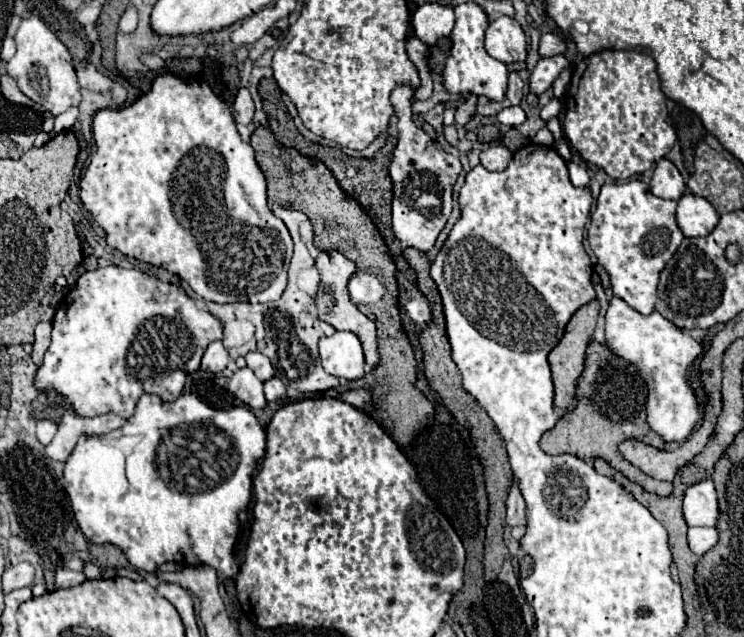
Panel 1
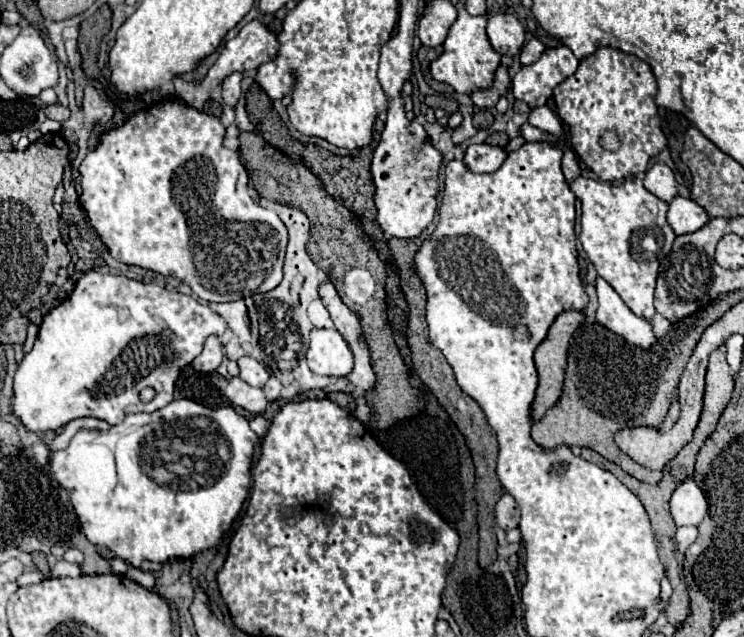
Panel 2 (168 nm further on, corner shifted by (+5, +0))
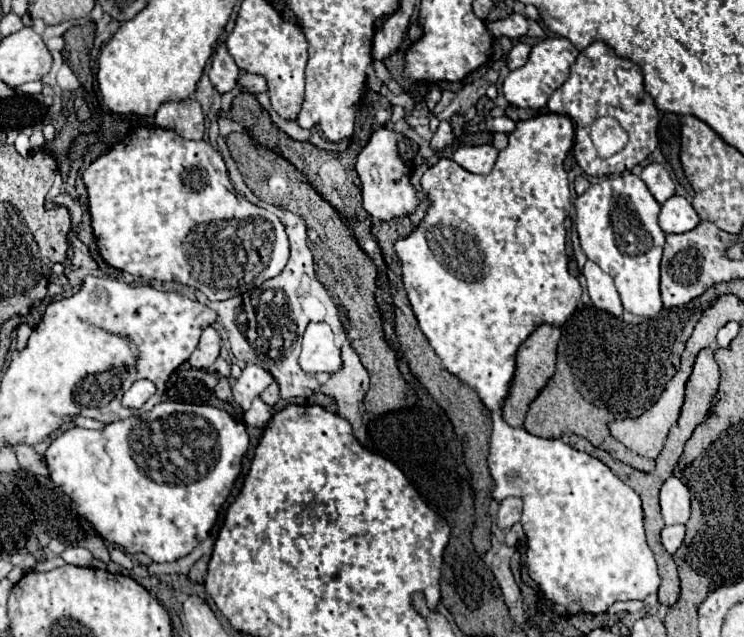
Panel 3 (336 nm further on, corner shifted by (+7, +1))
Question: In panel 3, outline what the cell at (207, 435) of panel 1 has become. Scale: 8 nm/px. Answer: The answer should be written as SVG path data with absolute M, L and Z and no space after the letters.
M167 401L167 403L159 403L155 405L151 411L147 411L145 415L139 417L131 417L125 421L117 421L117 423L109 423L105 425L101 431L91 431L91 429L81 429L81 427L73 427L65 433L61 433L47 449L45 453L45 461L47 461L47 469L49 469L49 477L51 481L71 497L75 511L93 525L93 529L109 543L121 547L125 553L135 555L135 553L145 553L147 557L151 557L155 563L169 563L175 561L179 557L189 555L201 541L205 541L211 533L211 529L217 523L217 515L219 515L219 507L227 501L239 473L241 473L241 459L249 449L249 435L245 429L245 423L235 421L227 411L211 407L211 405L191 405L191 403L175 403L175 401Z

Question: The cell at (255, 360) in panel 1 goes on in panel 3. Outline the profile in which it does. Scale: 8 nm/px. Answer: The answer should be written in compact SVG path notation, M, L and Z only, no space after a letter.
M247 363L241 377L233 385L233 399L235 399L235 403L241 405L243 411L247 411L251 401L255 397L259 397L261 391L271 383L273 383L273 377L269 371L265 371L263 367L259 367L255 363Z

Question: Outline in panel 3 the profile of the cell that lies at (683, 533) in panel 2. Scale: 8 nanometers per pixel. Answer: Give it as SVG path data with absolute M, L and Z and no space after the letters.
M671 525L671 527L665 527L661 533L661 541L669 553L675 553L679 549L679 545L683 543L683 537L685 537L685 525Z

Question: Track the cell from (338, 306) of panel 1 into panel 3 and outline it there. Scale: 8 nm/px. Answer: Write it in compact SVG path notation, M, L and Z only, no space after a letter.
M349 341L343 343L341 353L343 353L343 369L331 375L331 379L325 385L321 385L321 391L337 401L337 413L347 421L351 421L355 437L363 443L367 437L367 421L369 421L369 415L363 405L363 397L369 389L369 373L361 365L359 355L355 353Z

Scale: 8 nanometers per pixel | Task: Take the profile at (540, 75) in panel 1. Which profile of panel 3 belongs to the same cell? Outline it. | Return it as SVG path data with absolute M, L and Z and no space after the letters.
M551 37L545 39L541 43L537 43L531 49L531 57L527 61L527 65L511 71L507 75L507 79L503 81L503 95L511 105L517 107L529 107L529 109L543 109L547 105L549 95L567 81L569 77L569 69L575 63L579 51L575 49L575 45L565 39L565 37Z

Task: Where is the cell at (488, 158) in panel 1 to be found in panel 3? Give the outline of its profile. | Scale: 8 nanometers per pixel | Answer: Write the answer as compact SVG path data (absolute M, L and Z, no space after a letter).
M461 145L453 153L453 161L469 173L487 175L497 161L497 153L493 145Z

